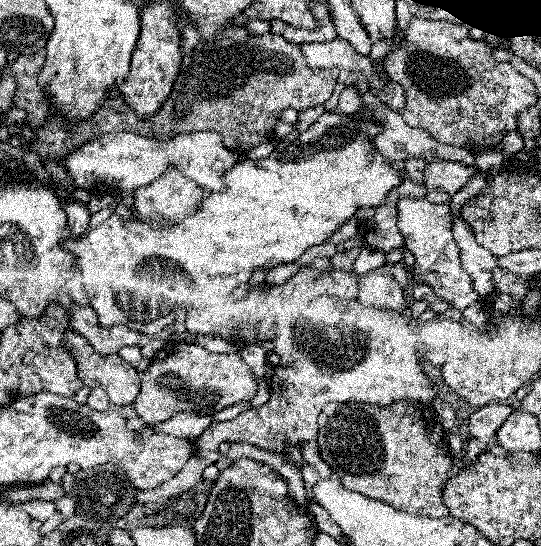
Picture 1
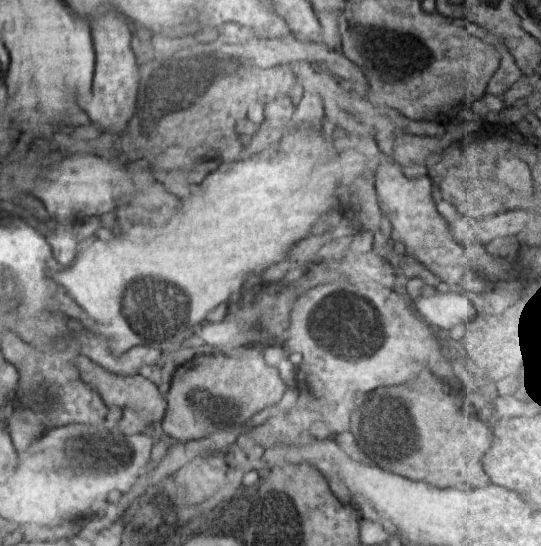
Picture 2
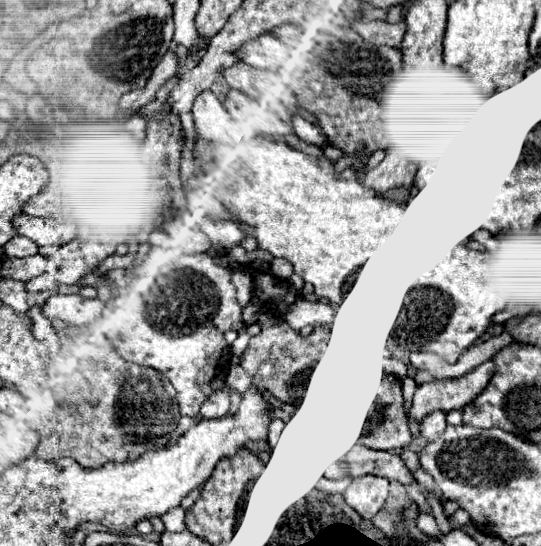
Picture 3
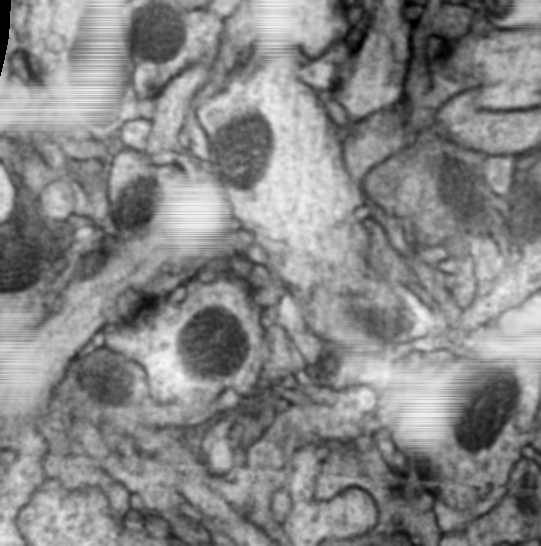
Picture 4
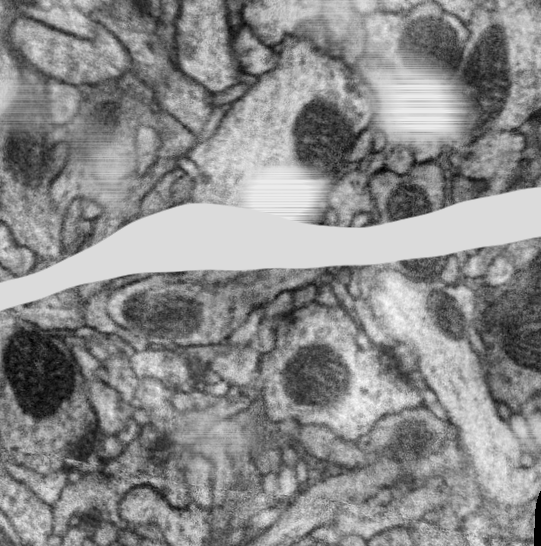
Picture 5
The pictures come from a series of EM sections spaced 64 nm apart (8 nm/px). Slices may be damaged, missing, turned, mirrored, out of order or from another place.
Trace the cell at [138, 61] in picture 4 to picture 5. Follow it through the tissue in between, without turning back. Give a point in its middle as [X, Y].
[422, 46]

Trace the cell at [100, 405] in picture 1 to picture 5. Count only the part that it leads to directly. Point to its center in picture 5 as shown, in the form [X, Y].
[425, 147]

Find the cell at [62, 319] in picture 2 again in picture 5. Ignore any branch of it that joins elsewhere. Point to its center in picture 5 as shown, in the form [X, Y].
[337, 11]

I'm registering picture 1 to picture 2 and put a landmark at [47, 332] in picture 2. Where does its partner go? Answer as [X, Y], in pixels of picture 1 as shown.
[32, 293]

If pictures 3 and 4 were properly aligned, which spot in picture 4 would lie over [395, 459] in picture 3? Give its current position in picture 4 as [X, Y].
[100, 169]

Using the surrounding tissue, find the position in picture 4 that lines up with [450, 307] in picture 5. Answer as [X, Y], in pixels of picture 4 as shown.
[95, 250]

